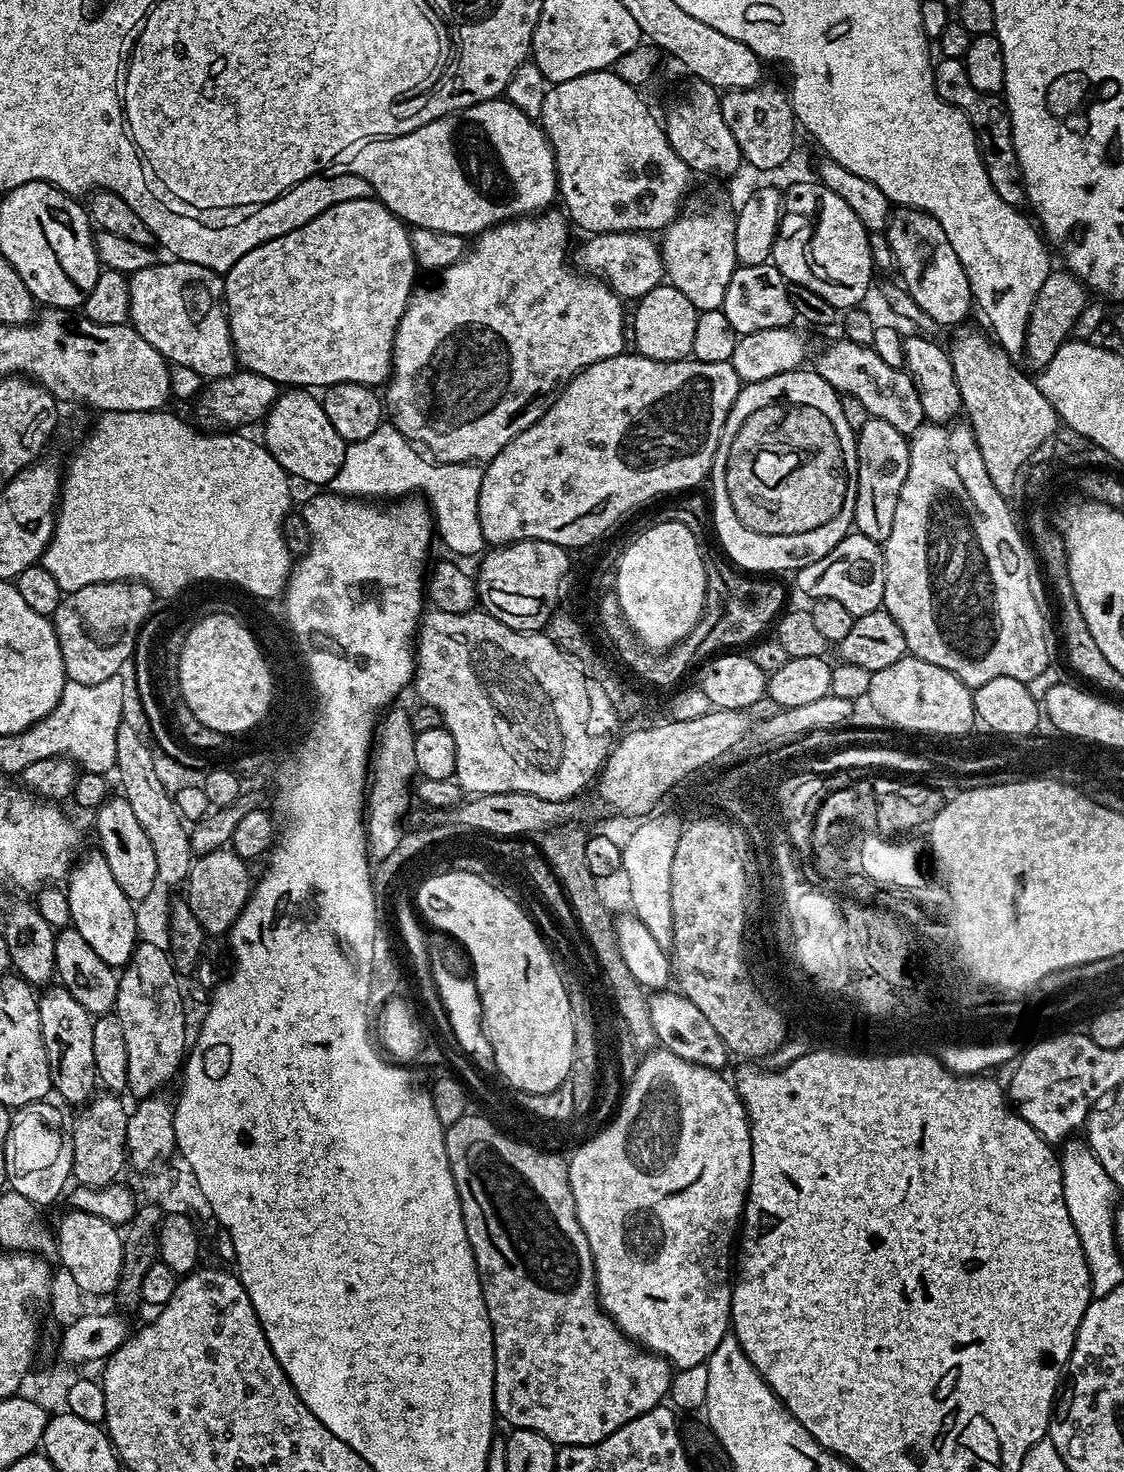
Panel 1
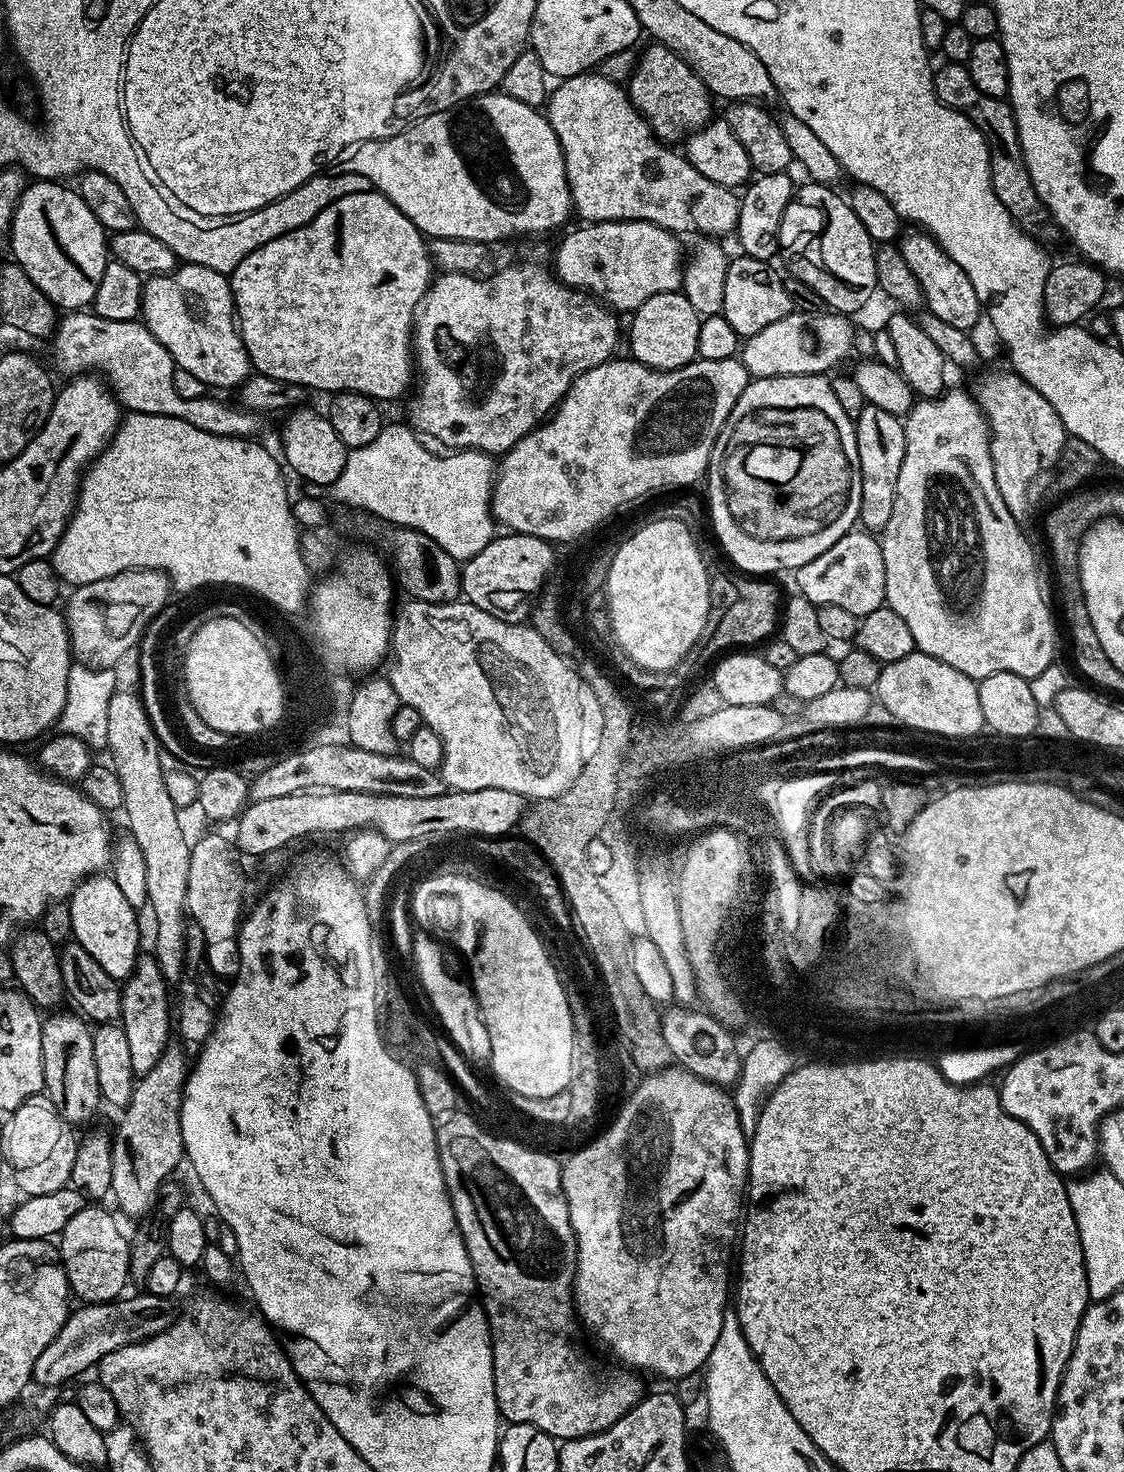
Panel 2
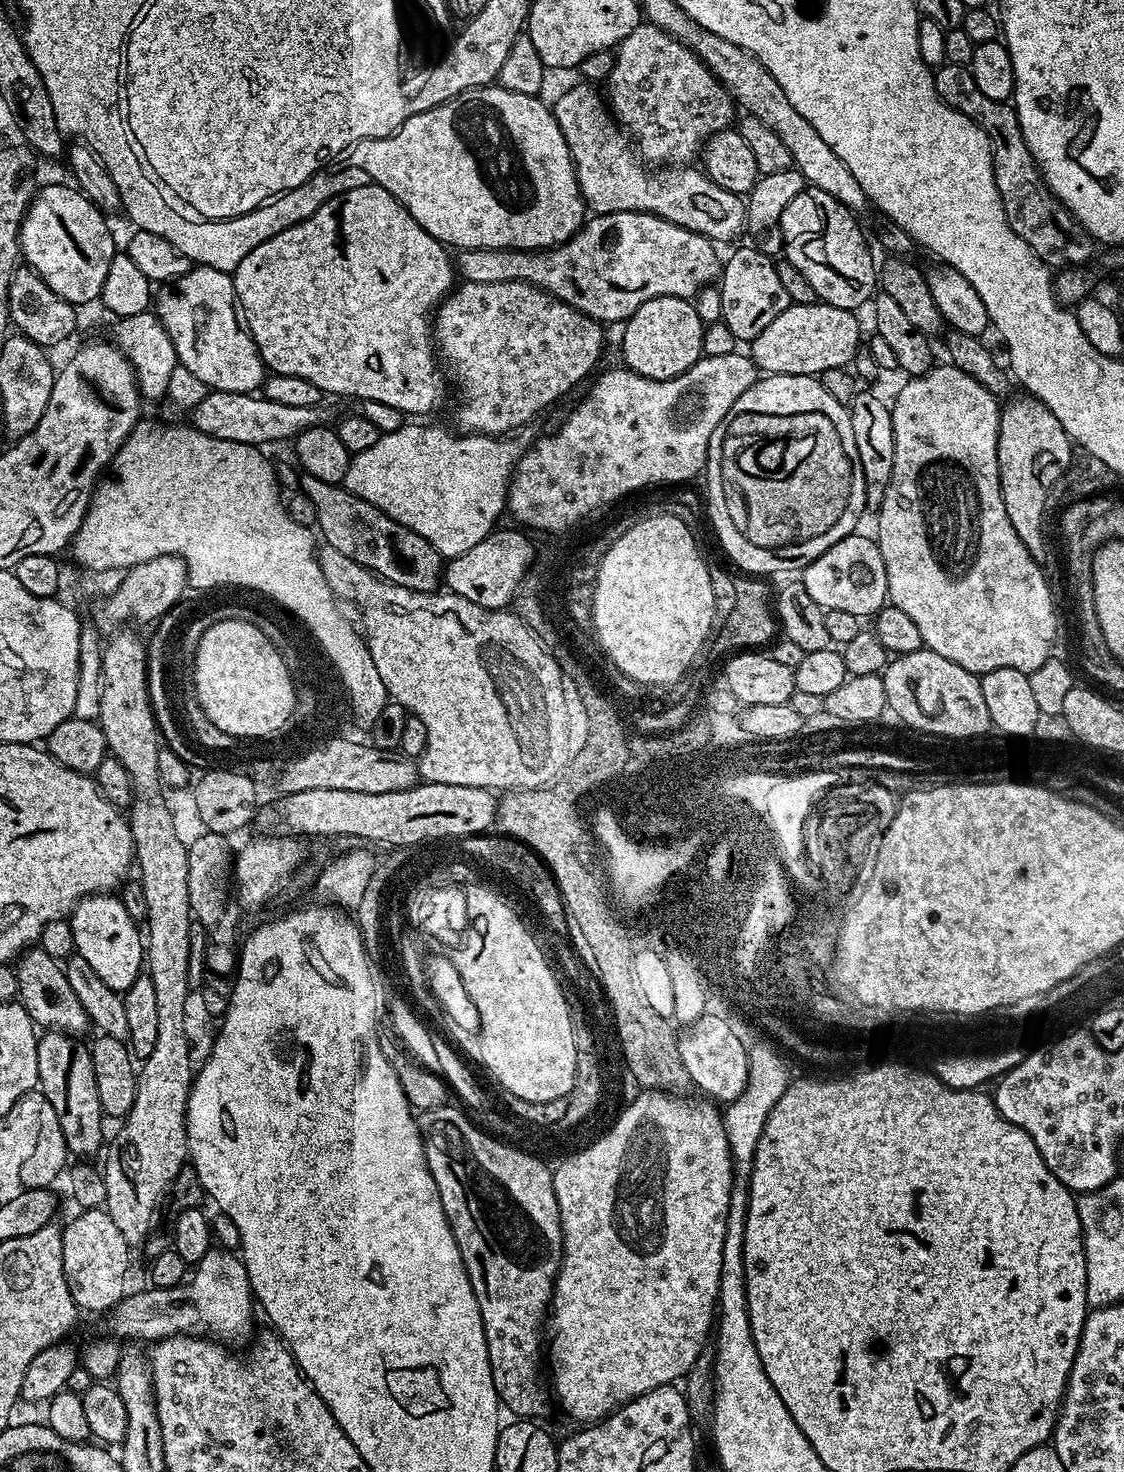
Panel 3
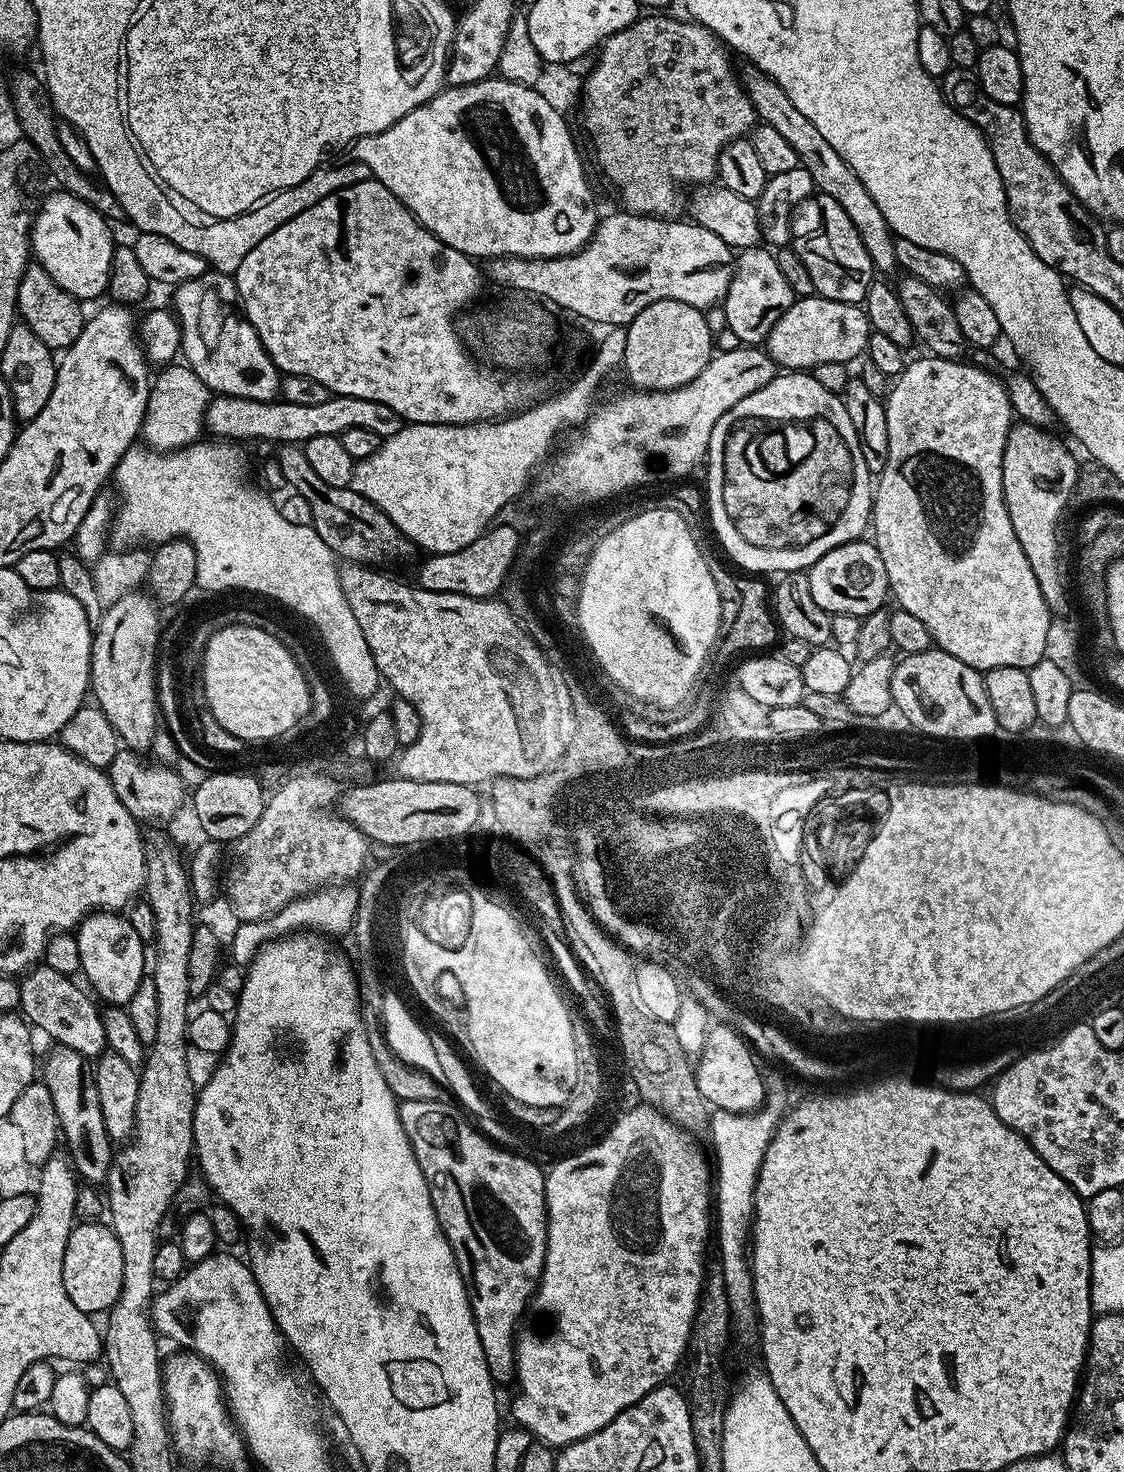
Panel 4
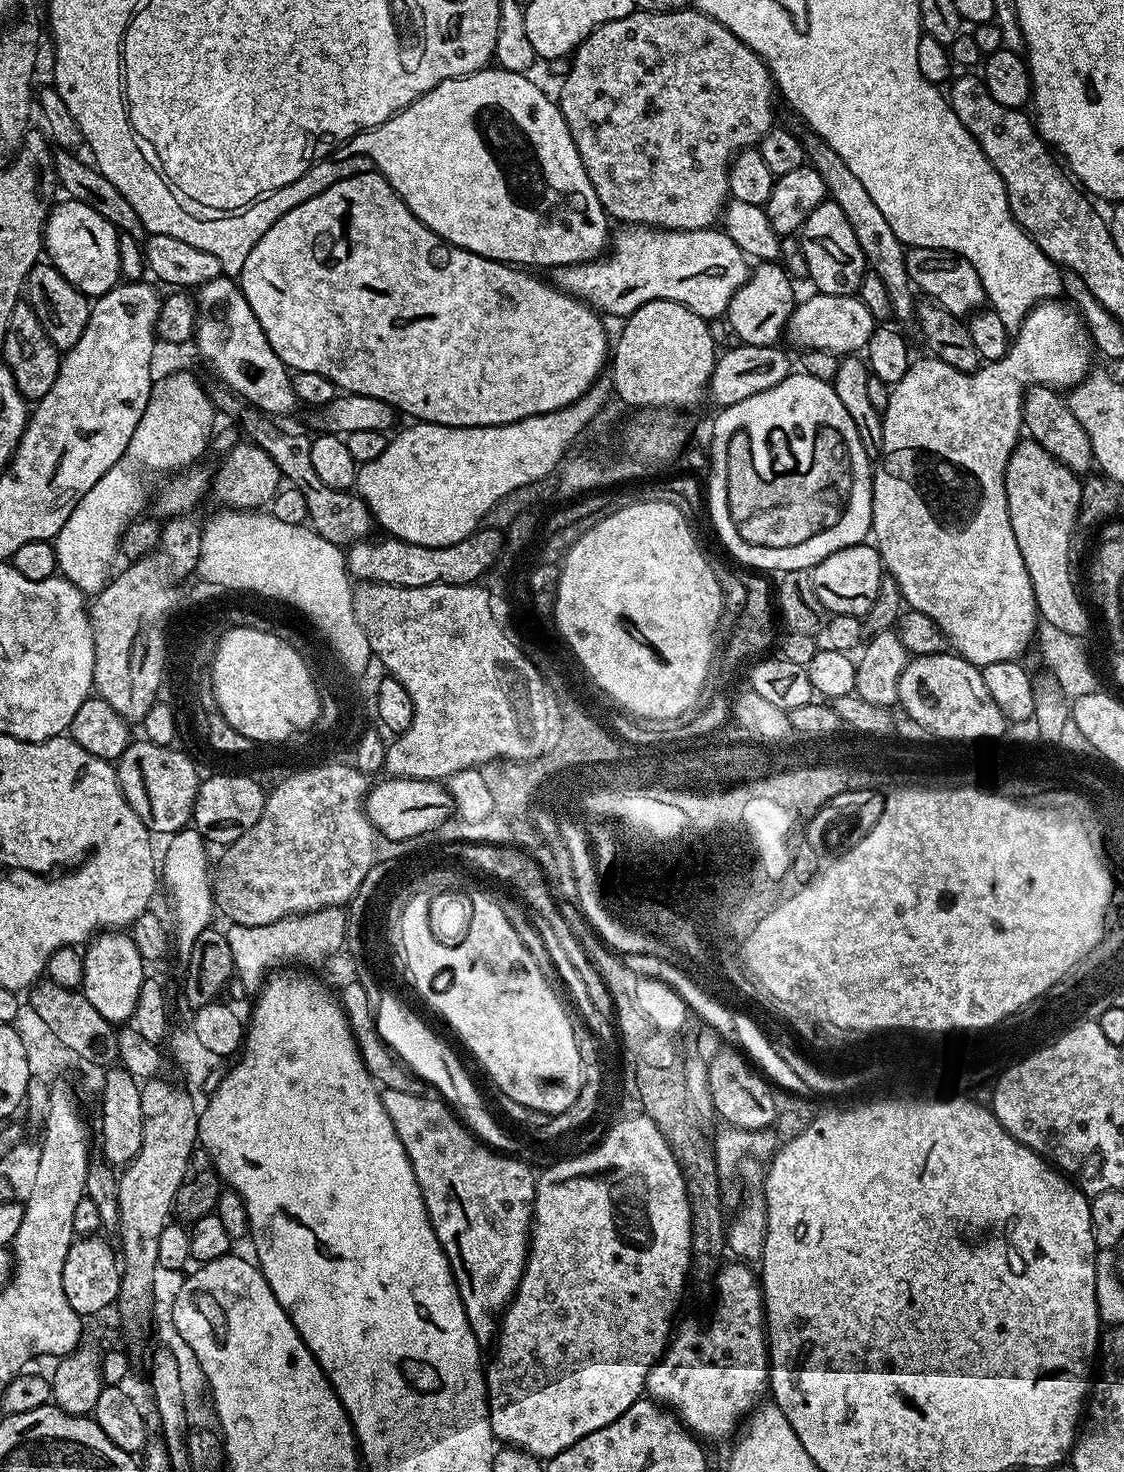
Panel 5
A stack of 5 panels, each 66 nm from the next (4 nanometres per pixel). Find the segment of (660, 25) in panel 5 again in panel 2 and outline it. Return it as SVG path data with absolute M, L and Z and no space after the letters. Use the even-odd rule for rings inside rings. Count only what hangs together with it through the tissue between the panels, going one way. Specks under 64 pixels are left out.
M655 42L649 45L644 53L639 53L636 68L626 81L628 97L661 142L683 141L713 119L714 97L702 78L698 78L691 66L681 56L674 54L674 50Z

